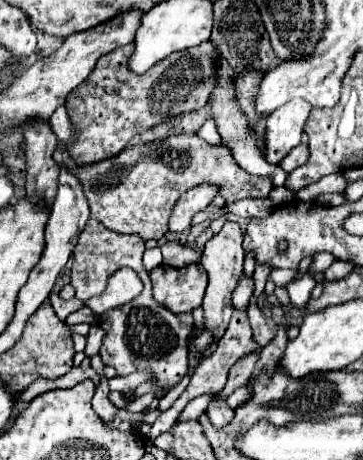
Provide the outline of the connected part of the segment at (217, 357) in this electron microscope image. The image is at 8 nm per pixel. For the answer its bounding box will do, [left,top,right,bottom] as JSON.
[146,308,260,444]

